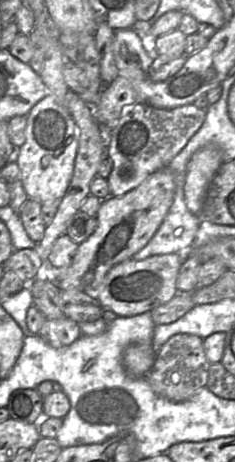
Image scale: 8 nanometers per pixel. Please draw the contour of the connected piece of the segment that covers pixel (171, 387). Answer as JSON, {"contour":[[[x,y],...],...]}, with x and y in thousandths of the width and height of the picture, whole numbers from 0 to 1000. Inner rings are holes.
{"contour":[[[791,721],[736,725],[668,762],[655,792],[626,810],[651,846],[732,870],[779,870],[877,835],[894,786],[864,753],[864,734]]]}

